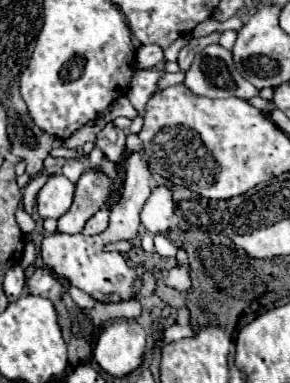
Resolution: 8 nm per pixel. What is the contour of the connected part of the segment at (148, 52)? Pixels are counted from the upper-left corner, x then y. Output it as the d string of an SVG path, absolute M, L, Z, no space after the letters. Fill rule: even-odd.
M138 46L136 50L136 58L138 58L138 68L154 68L156 64L164 62L164 50L160 46Z

